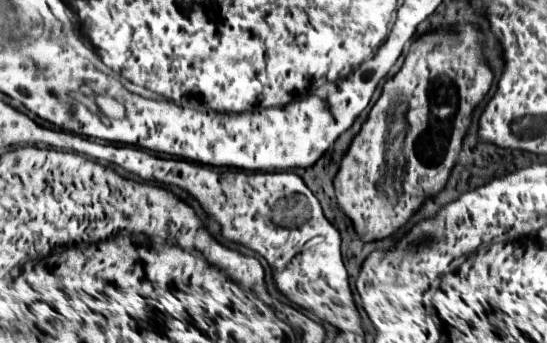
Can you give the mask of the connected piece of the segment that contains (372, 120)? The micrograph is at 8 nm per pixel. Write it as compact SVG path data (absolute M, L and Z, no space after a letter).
M458 26L456 32L424 34L410 46L410 52L400 72L384 84L382 96L372 106L362 130L354 136L334 178L338 204L344 210L344 214L348 210L348 216L352 210L352 222L364 242L392 238L396 228L400 228L412 216L412 212L420 208L424 198L434 196L444 188L448 174L456 162L456 156L460 152L460 142L470 124L470 112L484 98L494 80L494 74L482 62L480 52L480 38L476 34L476 28L472 26Z

